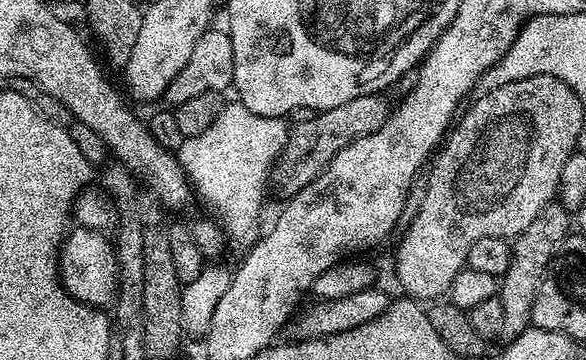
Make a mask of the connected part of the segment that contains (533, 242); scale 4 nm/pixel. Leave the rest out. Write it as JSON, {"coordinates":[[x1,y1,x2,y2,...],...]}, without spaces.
{"coordinates":[[559,202,548,204,511,241,510,262,504,276,498,280,498,295,502,302,502,311,506,318,502,321,502,332,499,336,501,341,507,342,518,338,532,324,532,310,534,308,534,298,538,294,540,281,548,274,548,264,556,252,557,246,569,235,568,228,569,209,562,207]]}

